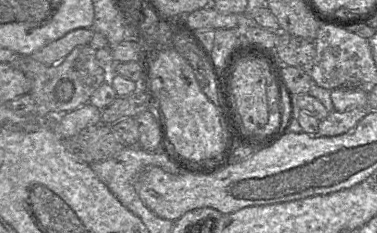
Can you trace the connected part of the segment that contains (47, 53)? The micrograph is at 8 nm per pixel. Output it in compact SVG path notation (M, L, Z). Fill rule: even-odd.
M91 28L75 29L28 56L46 66L55 65L62 61L75 47L88 45L93 33Z

